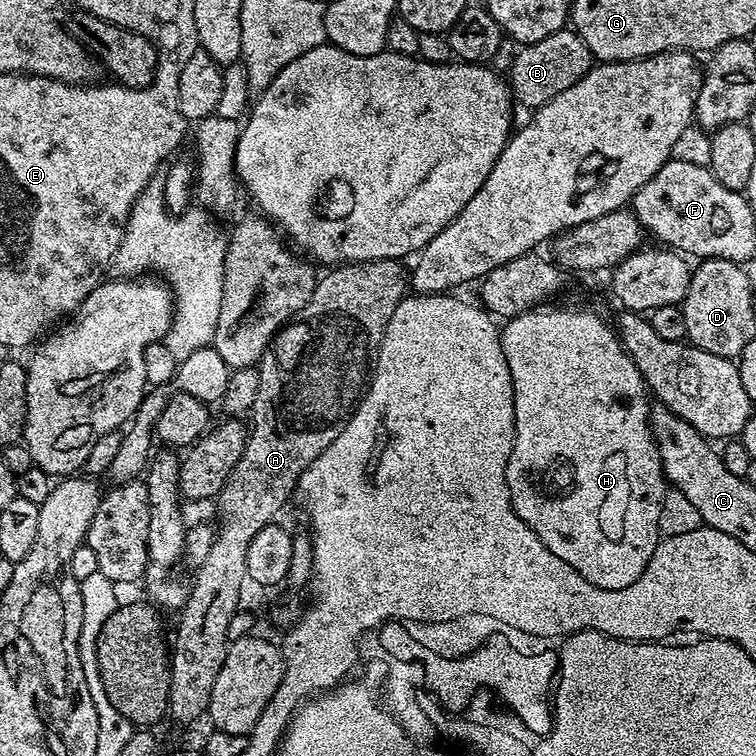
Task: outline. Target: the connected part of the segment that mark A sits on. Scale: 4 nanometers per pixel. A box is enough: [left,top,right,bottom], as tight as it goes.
[167,260,410,724]

